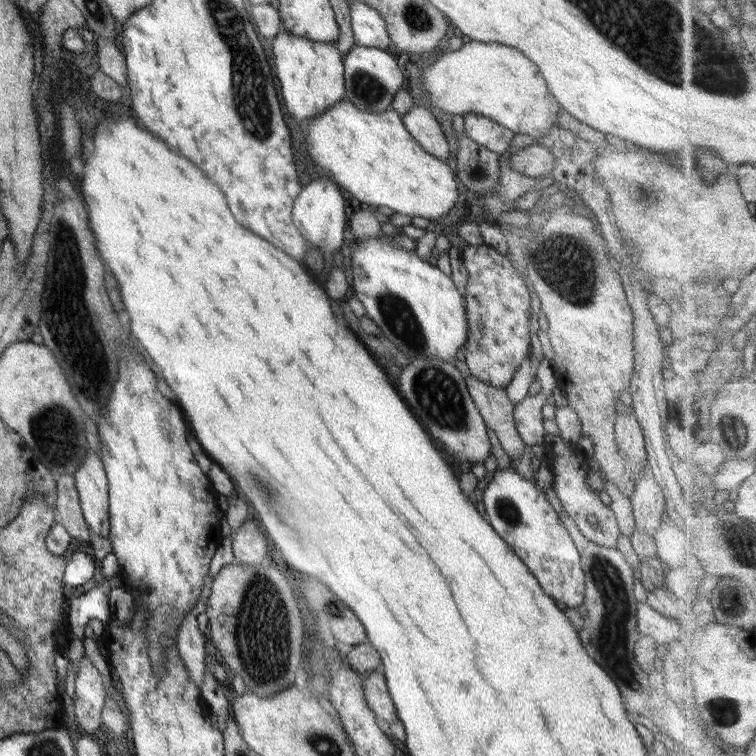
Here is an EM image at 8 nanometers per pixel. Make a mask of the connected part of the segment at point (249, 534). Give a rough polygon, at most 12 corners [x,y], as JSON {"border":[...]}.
{"border":[[258,517],[233,534],[234,562],[268,562],[268,541]]}

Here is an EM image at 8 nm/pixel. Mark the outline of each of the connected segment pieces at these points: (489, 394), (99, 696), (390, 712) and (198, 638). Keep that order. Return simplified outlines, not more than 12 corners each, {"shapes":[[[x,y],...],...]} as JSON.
{"shapes":[[[470,375],[474,404],[515,462],[526,445],[505,389]],[[83,661],[75,676],[79,729],[93,736],[102,724],[102,674]],[[385,674],[363,676],[370,710],[382,724],[400,720],[388,692]],[[204,578],[196,605],[178,629],[178,654],[202,690],[206,640],[196,621],[207,609],[213,580]]]}

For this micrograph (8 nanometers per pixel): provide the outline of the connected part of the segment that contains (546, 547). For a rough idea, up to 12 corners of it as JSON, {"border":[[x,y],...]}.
{"border":[[513,467],[483,493],[490,526],[544,592],[583,604],[580,553]]}

